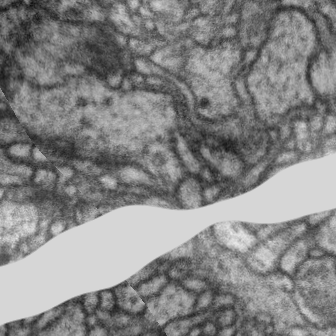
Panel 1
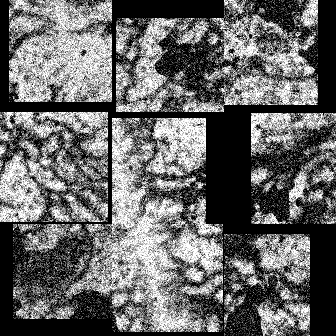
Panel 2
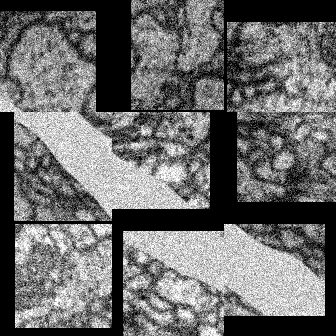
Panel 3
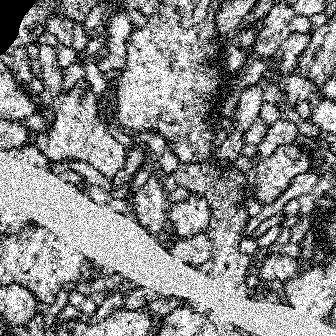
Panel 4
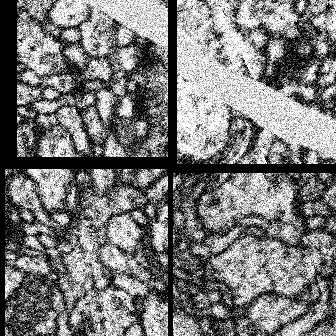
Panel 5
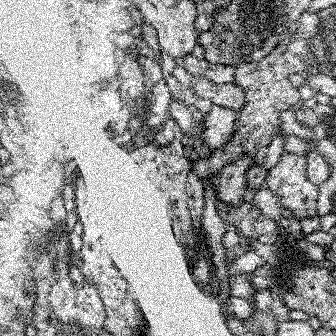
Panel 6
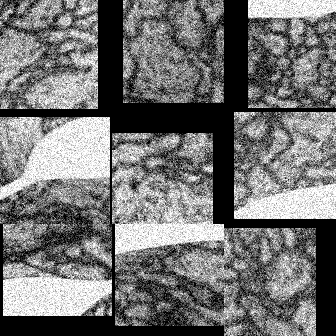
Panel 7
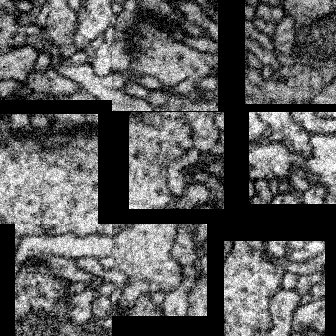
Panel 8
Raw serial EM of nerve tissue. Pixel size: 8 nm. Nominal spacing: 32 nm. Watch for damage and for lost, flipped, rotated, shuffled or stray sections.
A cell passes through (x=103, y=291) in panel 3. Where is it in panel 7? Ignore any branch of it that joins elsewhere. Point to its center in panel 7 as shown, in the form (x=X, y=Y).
(x=82, y=188)

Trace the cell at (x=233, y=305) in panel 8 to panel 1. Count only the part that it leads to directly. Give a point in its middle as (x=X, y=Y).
(x=277, y=77)

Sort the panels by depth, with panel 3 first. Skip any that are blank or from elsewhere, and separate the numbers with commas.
3, 2, 6, 1, 5, 4, 7, 8

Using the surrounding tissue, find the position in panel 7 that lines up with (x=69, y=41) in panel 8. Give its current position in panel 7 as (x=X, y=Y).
(x=332, y=42)

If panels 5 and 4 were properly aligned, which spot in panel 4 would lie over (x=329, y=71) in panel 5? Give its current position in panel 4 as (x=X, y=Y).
(x=64, y=35)

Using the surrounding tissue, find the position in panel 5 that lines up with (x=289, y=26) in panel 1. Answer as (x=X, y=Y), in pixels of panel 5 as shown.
(x=302, y=265)

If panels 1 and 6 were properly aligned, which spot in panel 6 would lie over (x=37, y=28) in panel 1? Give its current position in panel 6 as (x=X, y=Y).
(x=55, y=318)

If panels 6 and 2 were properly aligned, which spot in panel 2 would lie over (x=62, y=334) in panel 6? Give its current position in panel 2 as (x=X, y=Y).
(x=275, y=39)

